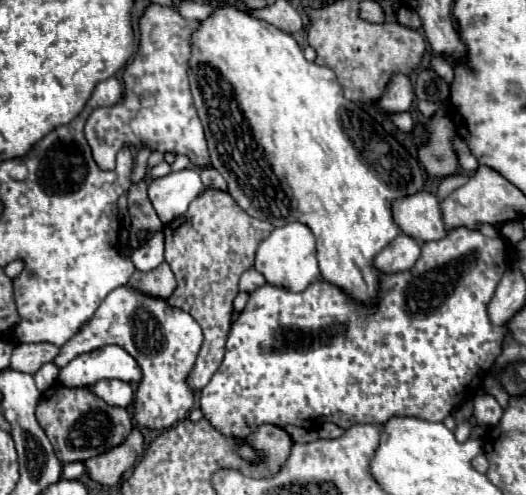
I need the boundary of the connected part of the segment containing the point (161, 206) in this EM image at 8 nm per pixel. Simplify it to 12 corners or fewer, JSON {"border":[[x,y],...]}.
{"border":[[187,167],[153,179],[149,199],[163,223],[205,191]]}

